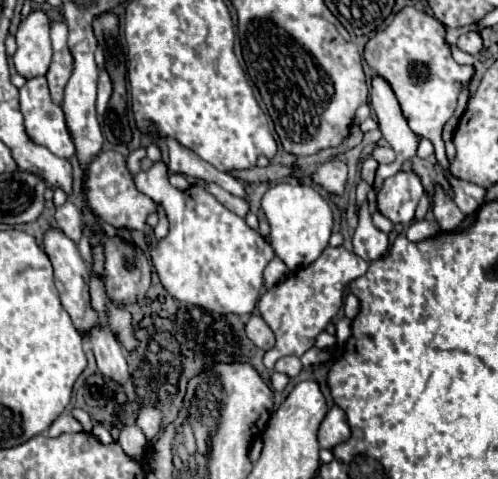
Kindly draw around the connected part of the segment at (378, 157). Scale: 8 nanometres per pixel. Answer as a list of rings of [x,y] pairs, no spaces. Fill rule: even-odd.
[[[376,148],[374,152],[372,152],[372,158],[376,160],[376,162],[380,162],[380,164],[392,164],[394,160],[396,160],[396,154],[394,154],[394,150],[392,148]]]

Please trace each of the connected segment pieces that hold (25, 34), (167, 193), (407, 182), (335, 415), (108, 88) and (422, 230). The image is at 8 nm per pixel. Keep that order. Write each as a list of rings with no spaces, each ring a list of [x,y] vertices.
[[[36,10],[18,26],[16,32],[18,50],[12,56],[16,72],[26,80],[46,76],[52,60],[50,46],[50,20],[44,12]]]
[[[160,160],[156,162],[150,170],[146,172],[138,172],[134,176],[136,188],[146,194],[148,198],[152,198],[154,202],[162,204],[170,222],[170,230],[168,236],[164,240],[160,240],[154,248],[154,252],[150,252],[152,264],[158,270],[158,278],[162,282],[162,286],[166,288],[166,292],[170,296],[174,296],[176,300],[182,302],[190,302],[196,306],[202,306],[206,310],[218,312],[218,314],[250,314],[256,306],[256,300],[260,296],[260,288],[262,288],[262,272],[266,268],[266,264],[274,258],[274,250],[270,248],[270,244],[252,228],[248,228],[248,224],[244,222],[244,218],[236,216],[234,212],[230,212],[226,206],[222,206],[206,188],[204,184],[192,184],[188,190],[178,190],[168,182],[168,168],[166,162]]]
[[[398,172],[384,182],[380,192],[376,192],[378,210],[394,224],[410,224],[422,194],[422,182],[414,172]]]
[[[338,406],[330,408],[330,412],[326,414],[326,418],[318,430],[320,446],[332,450],[334,446],[346,442],[348,438],[350,438],[350,428],[348,428],[348,420],[346,420],[344,410],[340,410]]]
[[[100,70],[100,74],[98,74],[96,101],[96,110],[98,114],[104,115],[106,113],[110,94],[112,94],[112,84],[110,84],[110,78],[108,78],[106,70]]]
[[[416,220],[407,230],[406,237],[411,242],[418,242],[425,238],[434,236],[440,231],[440,227],[435,221]]]

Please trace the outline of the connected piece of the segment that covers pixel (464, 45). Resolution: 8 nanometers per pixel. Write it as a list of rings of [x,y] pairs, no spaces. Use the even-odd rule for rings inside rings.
[[[472,30],[472,32],[462,34],[462,36],[458,38],[456,46],[458,46],[462,52],[466,52],[466,54],[476,56],[476,54],[482,50],[482,38],[480,38],[480,34],[478,34],[478,32],[474,32],[474,30]]]

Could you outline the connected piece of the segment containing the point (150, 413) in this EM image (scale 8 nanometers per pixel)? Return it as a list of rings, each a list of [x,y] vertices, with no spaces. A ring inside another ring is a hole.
[[[142,408],[136,418],[136,424],[142,428],[148,440],[160,432],[160,422],[162,422],[162,412],[156,408]]]

